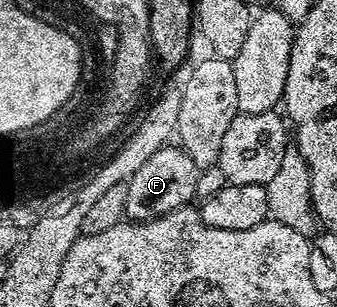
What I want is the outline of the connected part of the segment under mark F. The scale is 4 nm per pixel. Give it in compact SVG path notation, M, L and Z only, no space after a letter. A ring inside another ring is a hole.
M165 146L154 150L154 154L150 154L150 158L146 158L146 162L138 170L134 170L132 177L126 182L128 193L125 217L132 222L143 222L168 214L175 208L191 205L197 199L199 177L199 166L194 162L194 158L190 158L190 154L186 154L184 148Z

